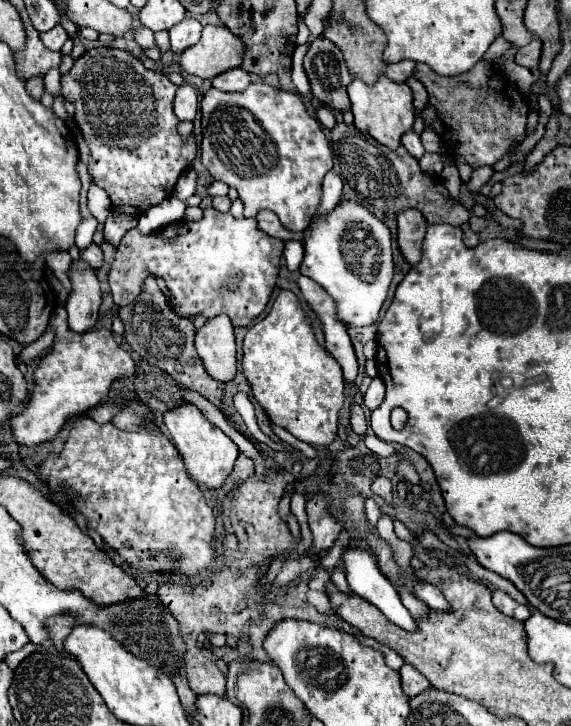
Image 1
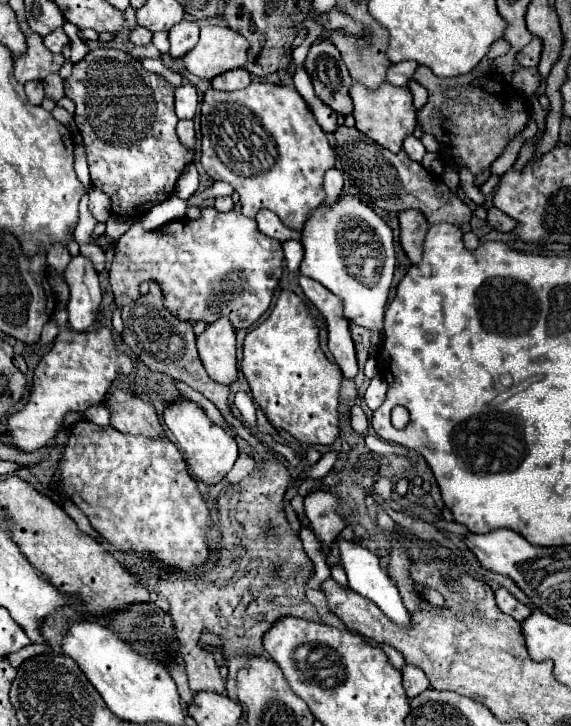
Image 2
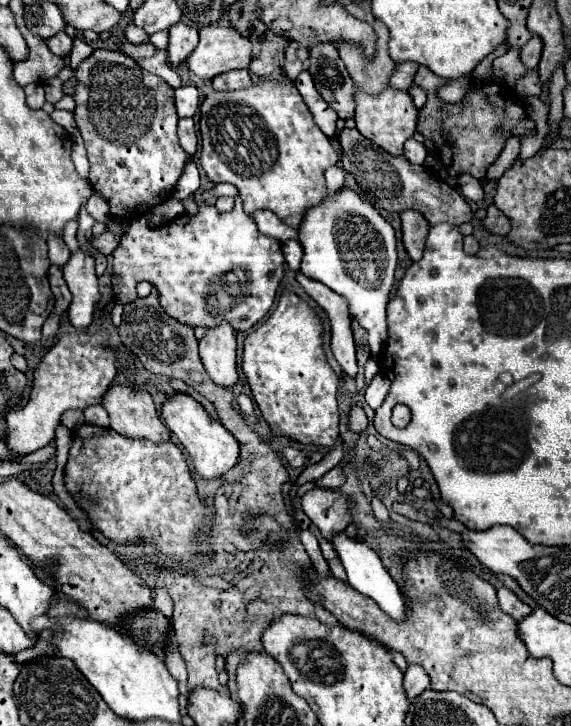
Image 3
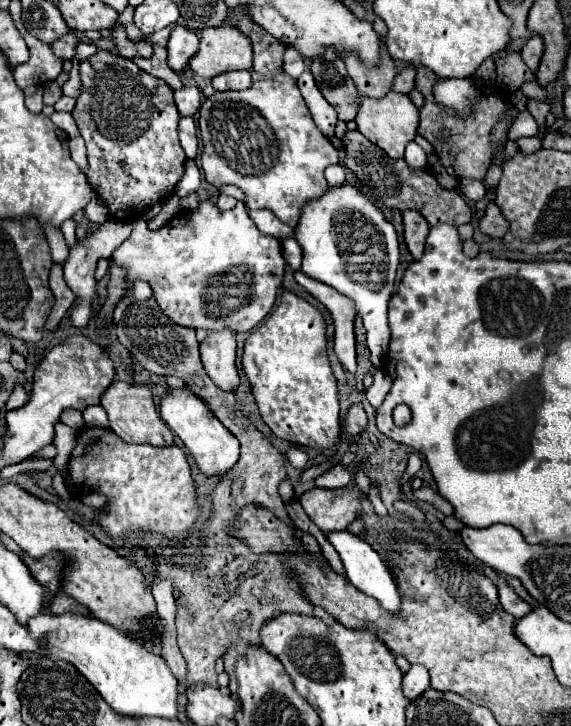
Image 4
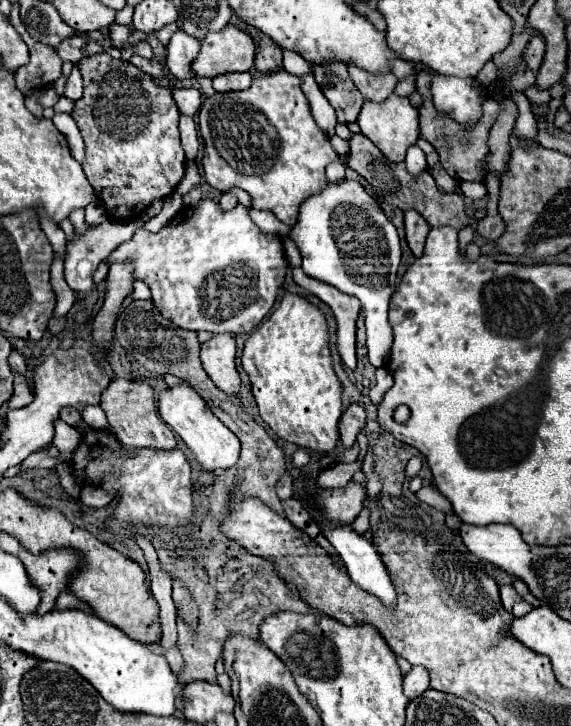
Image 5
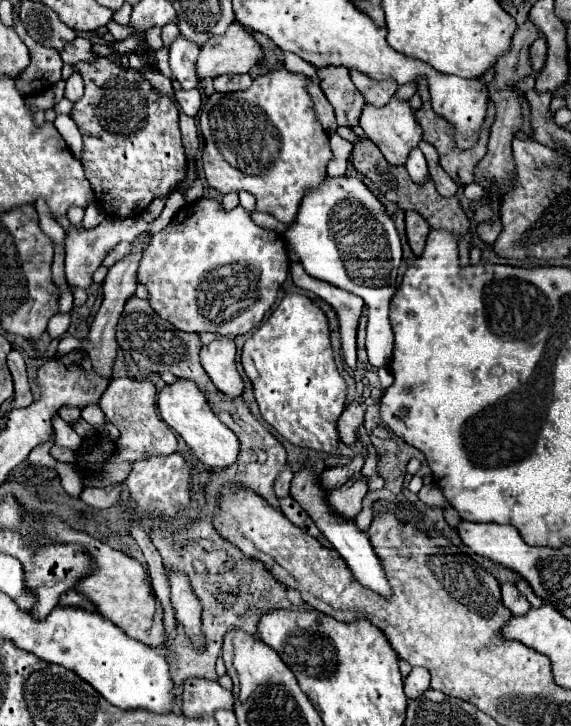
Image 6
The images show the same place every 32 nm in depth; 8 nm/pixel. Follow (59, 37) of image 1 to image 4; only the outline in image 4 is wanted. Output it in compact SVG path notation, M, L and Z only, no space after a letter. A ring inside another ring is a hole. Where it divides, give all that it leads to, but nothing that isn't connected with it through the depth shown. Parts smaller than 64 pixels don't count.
M68 34L68 36L62 36L56 44L52 44L52 50L62 60L74 60L76 58L76 46L78 46L78 42L80 40L74 34Z

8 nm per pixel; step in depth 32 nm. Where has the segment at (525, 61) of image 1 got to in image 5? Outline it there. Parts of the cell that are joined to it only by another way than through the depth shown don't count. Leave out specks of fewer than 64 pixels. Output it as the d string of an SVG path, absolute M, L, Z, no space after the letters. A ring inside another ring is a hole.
M538 34L532 38L532 42L528 44L526 48L526 62L528 62L528 68L536 74L540 70L540 64L544 60L544 52L546 52L546 42L544 38Z

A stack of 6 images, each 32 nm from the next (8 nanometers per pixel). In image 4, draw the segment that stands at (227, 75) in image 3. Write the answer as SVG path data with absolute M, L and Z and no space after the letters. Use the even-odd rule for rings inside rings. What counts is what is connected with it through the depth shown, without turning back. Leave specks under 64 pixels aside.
M240 70L240 72L226 72L226 74L220 74L216 78L212 78L212 86L214 90L246 90L250 88L252 80L250 80L250 72L246 70Z

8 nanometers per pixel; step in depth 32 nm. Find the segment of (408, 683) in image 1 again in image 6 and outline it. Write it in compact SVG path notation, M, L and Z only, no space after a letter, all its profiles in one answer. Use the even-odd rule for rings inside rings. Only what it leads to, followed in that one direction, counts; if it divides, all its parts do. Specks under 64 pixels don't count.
M412 668L412 672L404 680L404 694L408 698L418 698L428 688L430 688L430 672L426 668Z

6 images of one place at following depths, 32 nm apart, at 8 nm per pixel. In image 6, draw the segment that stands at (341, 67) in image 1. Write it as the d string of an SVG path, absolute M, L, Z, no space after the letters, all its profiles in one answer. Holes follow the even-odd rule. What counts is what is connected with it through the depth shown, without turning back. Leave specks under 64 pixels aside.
M324 68L318 70L322 92L336 112L338 126L358 126L358 118L364 108L364 98L350 80L346 68Z

